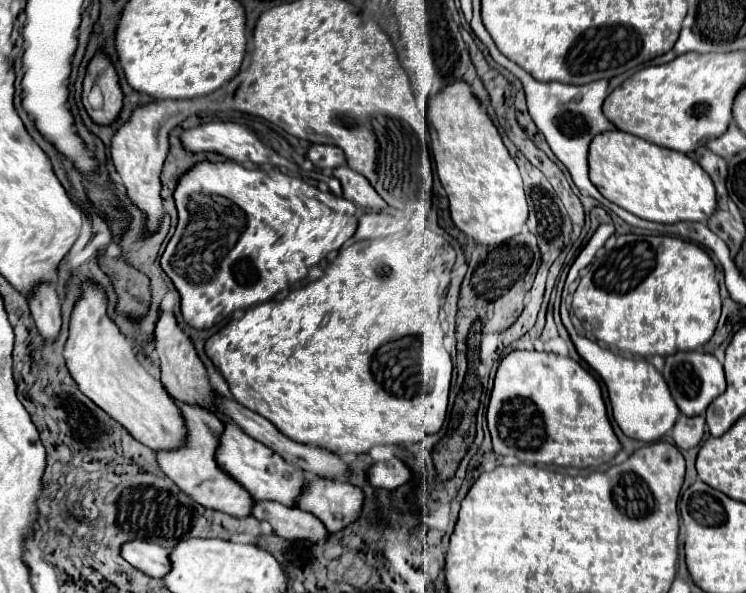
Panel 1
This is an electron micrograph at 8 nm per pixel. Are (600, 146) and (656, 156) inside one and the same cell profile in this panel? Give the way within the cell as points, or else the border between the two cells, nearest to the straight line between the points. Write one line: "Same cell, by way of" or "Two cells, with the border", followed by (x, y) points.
Same cell, by way of (627, 163)

